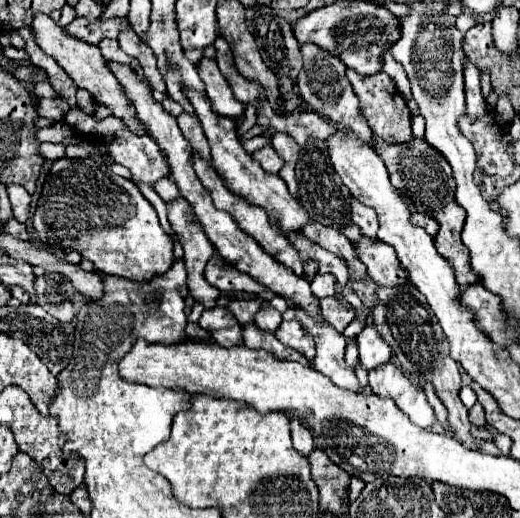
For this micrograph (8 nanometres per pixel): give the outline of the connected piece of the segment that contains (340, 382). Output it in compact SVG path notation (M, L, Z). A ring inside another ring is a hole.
M296 308L296 318L304 324L304 328L314 336L316 340L316 356L312 366L328 376L336 386L348 388L348 390L364 390L354 374L354 370L344 360L344 348L346 338L330 328L322 318L314 320L304 310Z

